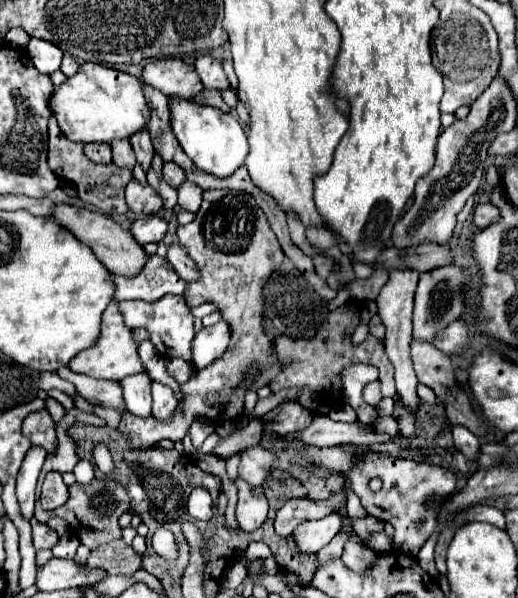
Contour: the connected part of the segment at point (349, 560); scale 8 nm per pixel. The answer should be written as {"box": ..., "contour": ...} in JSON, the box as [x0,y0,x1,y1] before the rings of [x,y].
{"box":[341,541,378,573],"contour":[[[348,541],[344,547],[341,559],[346,559],[346,566],[355,572],[364,573],[374,559],[378,557],[378,553],[374,549],[366,549],[366,547]]]}

